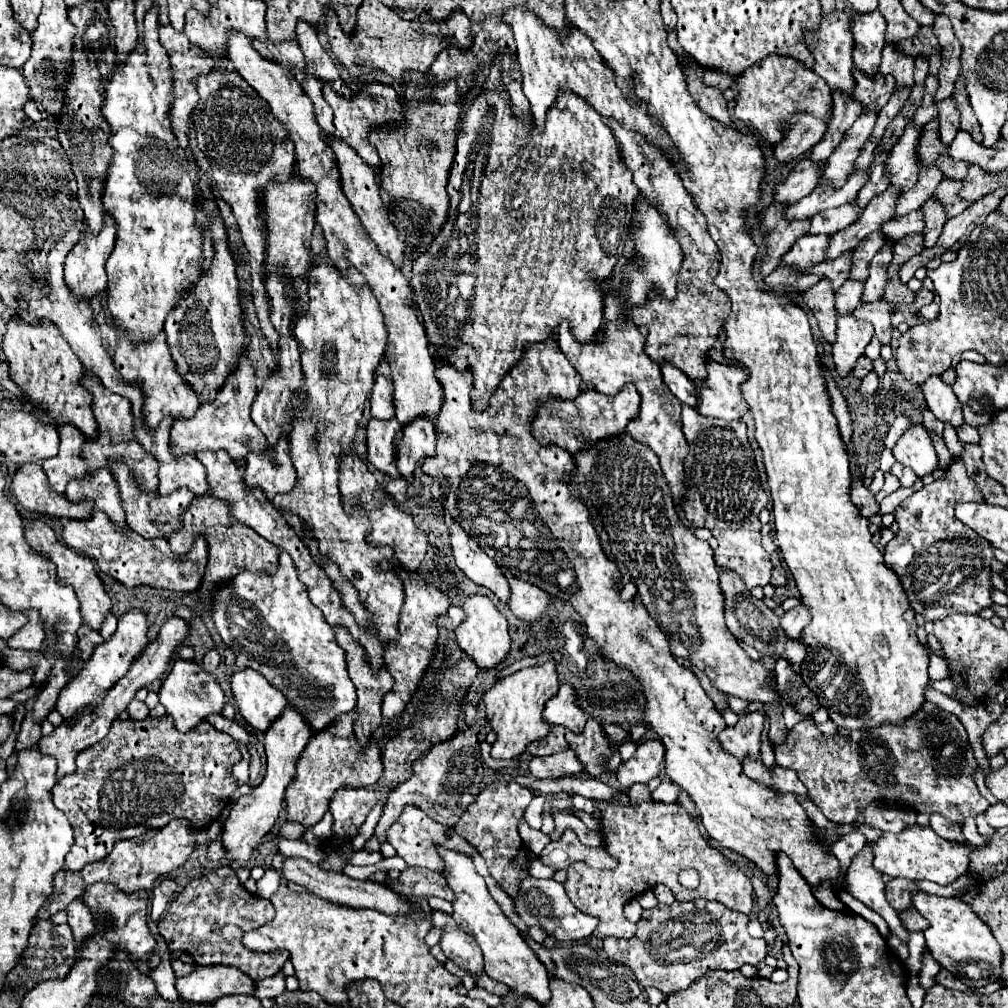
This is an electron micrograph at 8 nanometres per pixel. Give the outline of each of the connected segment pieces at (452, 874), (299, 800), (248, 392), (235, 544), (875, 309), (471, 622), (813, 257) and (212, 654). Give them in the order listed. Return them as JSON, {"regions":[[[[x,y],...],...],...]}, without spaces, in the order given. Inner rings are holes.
{"regions":[[[[439,850],[443,862],[445,862],[445,878],[451,890],[455,892],[457,900],[453,902],[453,918],[459,922],[467,934],[475,938],[483,952],[485,960],[485,974],[497,982],[503,982],[509,986],[511,992],[523,998],[533,998],[539,1004],[547,1004],[549,998],[549,974],[545,966],[535,958],[535,952],[527,946],[527,942],[521,938],[519,930],[511,926],[509,918],[499,910],[499,904],[491,898],[485,880],[475,872],[475,866],[465,854],[455,854],[453,850]]],[[[341,714],[339,722],[333,722],[329,730],[313,734],[305,750],[301,752],[297,760],[297,776],[287,788],[287,820],[299,822],[305,828],[315,826],[323,814],[327,812],[327,806],[333,798],[333,794],[347,786],[347,788],[371,788],[381,778],[381,750],[369,742],[367,746],[361,746],[355,738],[354,723],[358,714]]],[[[241,356],[237,370],[227,378],[227,382],[219,390],[217,398],[213,402],[201,404],[201,408],[195,412],[195,418],[173,424],[171,454],[175,458],[183,458],[185,454],[195,456],[197,452],[203,452],[203,450],[227,450],[229,456],[237,464],[243,464],[245,456],[249,452],[255,452],[255,454],[265,452],[267,442],[263,442],[263,434],[259,434],[259,428],[255,424],[251,424],[251,418],[249,418],[255,396],[257,396],[257,378],[253,374],[249,358]]],[[[213,496],[195,498],[191,508],[187,508],[183,514],[183,530],[179,530],[179,534],[171,534],[171,538],[169,538],[171,552],[177,556],[187,554],[195,542],[195,536],[205,536],[207,548],[209,548],[207,570],[205,570],[203,582],[199,586],[199,600],[205,606],[213,604],[213,596],[215,596],[217,588],[231,582],[239,574],[239,570],[249,570],[249,572],[261,570],[267,574],[275,574],[275,570],[277,570],[279,548],[271,546],[271,542],[259,538],[259,534],[251,532],[237,518],[231,518],[231,512],[227,510],[227,502],[223,502],[219,498],[213,498]]],[[[877,300],[877,302],[871,302],[871,304],[865,304],[861,302],[853,316],[855,318],[861,318],[861,320],[869,320],[875,328],[875,336],[885,344],[891,340],[891,334],[893,334],[893,326],[891,326],[891,314],[895,312],[895,306],[887,300]]],[[[481,594],[471,596],[465,604],[465,622],[455,630],[455,638],[459,648],[475,662],[475,666],[479,670],[491,670],[495,668],[499,662],[503,662],[509,654],[509,632],[507,632],[507,618],[495,608],[495,604]]],[[[807,234],[795,242],[795,246],[783,256],[781,266],[791,266],[795,270],[807,270],[825,260],[825,252],[829,248],[831,236],[827,234]]],[[[209,650],[209,652],[205,654],[205,658],[203,658],[203,668],[205,668],[207,672],[213,672],[213,670],[217,670],[219,664],[221,664],[219,652],[217,652],[217,650]]]]}

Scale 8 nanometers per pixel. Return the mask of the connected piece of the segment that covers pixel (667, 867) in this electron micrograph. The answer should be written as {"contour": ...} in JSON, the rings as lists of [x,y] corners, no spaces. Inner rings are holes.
{"contour":[[[601,802],[599,806],[605,850],[609,854],[617,854],[619,866],[615,870],[591,870],[585,863],[577,862],[569,866],[565,882],[565,890],[571,902],[581,912],[601,918],[599,930],[595,930],[597,938],[631,938],[637,926],[624,917],[624,906],[629,900],[633,900],[645,890],[655,888],[657,884],[669,886],[675,900],[679,902],[703,898],[717,900],[735,912],[751,912],[751,880],[731,860],[727,860],[719,850],[711,848],[701,838],[695,820],[685,812],[679,802],[645,802],[637,804],[637,808],[625,808],[613,802]],[[687,868],[695,868],[701,876],[701,884],[697,890],[687,890],[677,882],[677,874]]]}

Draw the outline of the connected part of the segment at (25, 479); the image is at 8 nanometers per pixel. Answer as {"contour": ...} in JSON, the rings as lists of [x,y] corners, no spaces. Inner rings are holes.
{"contour":[[[21,466],[9,492],[27,512],[51,514],[55,518],[69,520],[89,520],[93,514],[93,506],[89,502],[67,502],[65,496],[55,494],[55,490],[47,486],[47,476],[41,466]]]}

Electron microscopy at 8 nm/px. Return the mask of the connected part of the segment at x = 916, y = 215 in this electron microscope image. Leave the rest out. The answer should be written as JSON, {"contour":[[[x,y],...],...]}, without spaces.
{"contour":[[[917,210],[917,212],[905,214],[905,216],[901,216],[901,218],[893,218],[891,222],[885,222],[881,230],[887,234],[887,238],[891,238],[891,244],[895,244],[899,238],[903,238],[903,236],[907,236],[907,234],[923,232],[923,228],[925,228],[923,212]]]}

